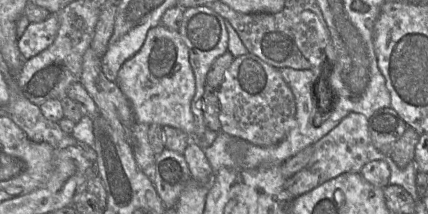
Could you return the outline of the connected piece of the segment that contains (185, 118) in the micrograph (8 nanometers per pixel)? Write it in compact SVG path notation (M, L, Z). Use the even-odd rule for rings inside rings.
M162 24L151 28L141 49L121 66L115 82L129 100L136 121L146 125L154 123L162 127L171 126L189 136L190 141L183 155L191 179L210 186L213 170L196 140L196 120L191 109L195 94L195 77L189 61L188 48L179 32Z

